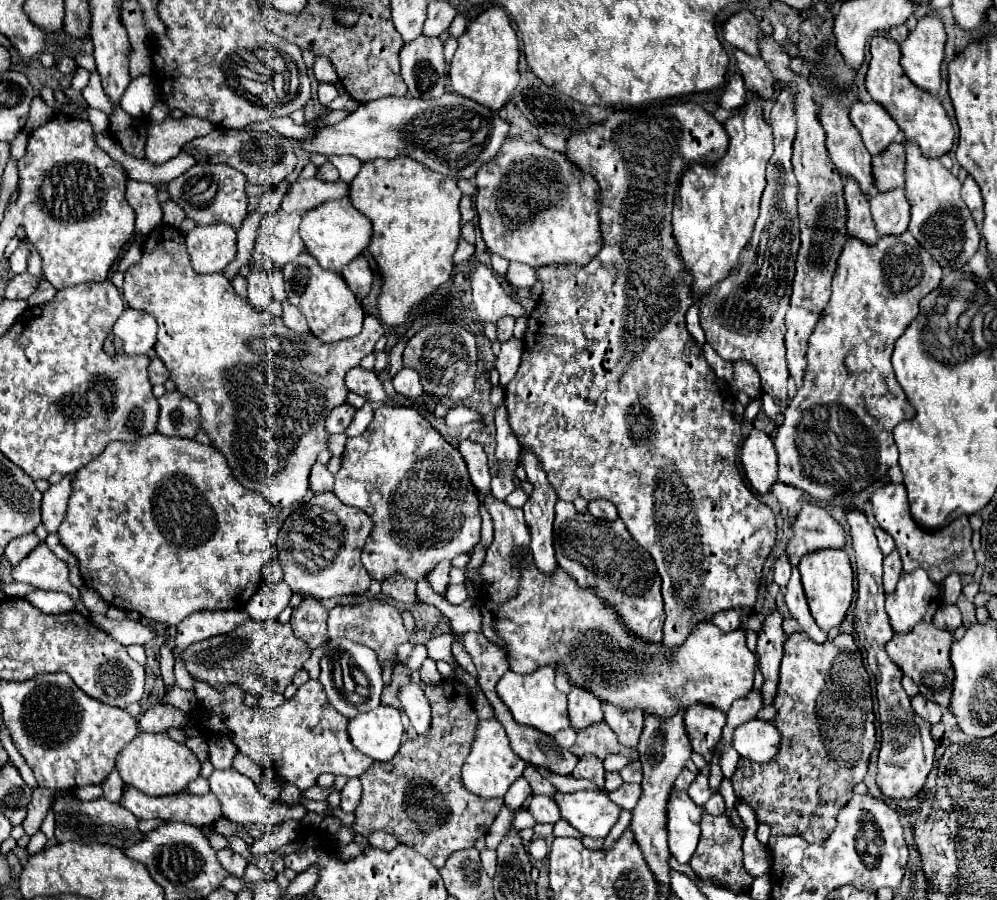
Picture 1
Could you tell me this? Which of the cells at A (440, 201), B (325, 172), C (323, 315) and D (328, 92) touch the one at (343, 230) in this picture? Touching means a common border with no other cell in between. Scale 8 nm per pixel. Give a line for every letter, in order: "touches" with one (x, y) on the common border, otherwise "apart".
A: touches (365, 217)
B: apart
C: touches (319, 262)
D: apart

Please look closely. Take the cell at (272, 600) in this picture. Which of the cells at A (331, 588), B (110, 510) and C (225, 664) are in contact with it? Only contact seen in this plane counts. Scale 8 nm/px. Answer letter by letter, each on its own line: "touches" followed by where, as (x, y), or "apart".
A: touches (288, 586)
B: touches (252, 595)
C: touches (263, 620)

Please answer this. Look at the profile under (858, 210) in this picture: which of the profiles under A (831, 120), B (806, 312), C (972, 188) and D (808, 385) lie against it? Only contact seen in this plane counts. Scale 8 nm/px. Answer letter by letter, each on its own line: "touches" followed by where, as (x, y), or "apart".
A: touches (858, 186)
B: touches (846, 208)
C: apart
D: touches (864, 241)

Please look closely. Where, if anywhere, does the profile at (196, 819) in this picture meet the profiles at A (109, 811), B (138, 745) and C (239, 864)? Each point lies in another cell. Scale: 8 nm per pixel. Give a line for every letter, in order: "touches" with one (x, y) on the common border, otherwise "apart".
A: touches (129, 811)
B: touches (149, 794)
C: apart

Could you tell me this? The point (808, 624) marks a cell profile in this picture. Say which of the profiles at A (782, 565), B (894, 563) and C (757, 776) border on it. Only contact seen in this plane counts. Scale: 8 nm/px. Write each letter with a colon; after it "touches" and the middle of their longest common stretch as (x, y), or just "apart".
A: touches (789, 578)
B: apart
C: touches (811, 638)

